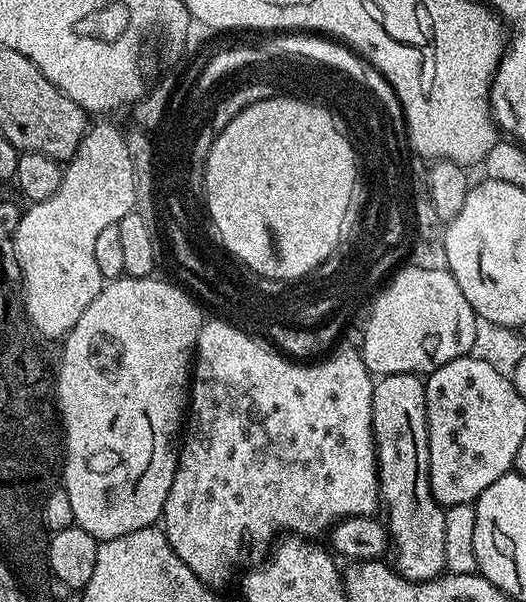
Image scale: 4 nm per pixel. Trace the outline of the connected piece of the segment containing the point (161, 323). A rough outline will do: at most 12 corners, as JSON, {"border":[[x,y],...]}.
{"border":[[107,281],[64,338],[73,525],[155,525],[204,321]]}

